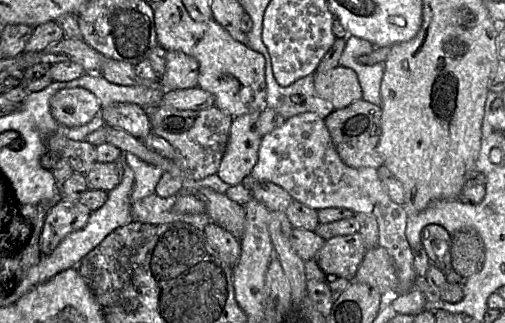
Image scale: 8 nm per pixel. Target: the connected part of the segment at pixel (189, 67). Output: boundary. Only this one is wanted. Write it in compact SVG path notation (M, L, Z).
M169 51L166 56L166 71L159 78L164 91L187 89L198 86L199 63L183 52Z

